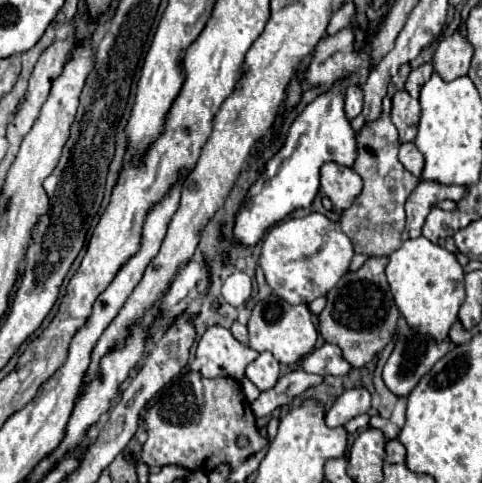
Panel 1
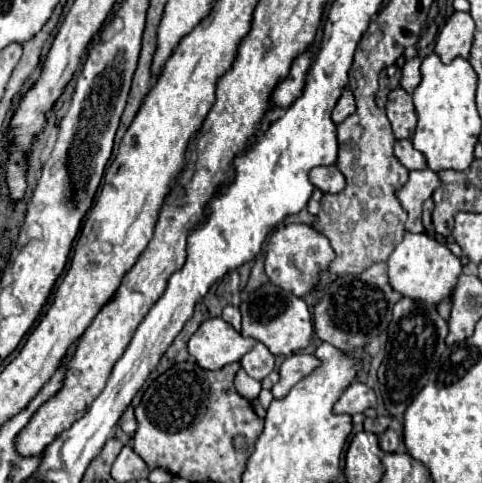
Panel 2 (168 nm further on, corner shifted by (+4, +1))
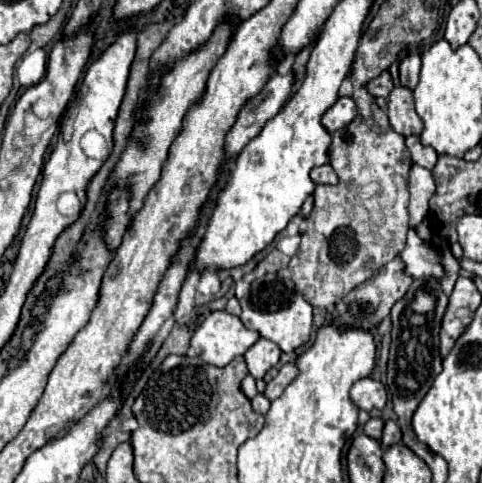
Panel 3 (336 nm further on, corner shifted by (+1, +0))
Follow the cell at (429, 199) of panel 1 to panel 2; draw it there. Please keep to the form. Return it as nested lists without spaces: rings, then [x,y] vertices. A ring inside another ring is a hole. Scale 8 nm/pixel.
[[[419,169],[409,173],[409,181],[399,191],[399,199],[403,209],[407,211],[409,219],[405,223],[405,229],[411,233],[423,233],[421,225],[421,207],[425,199],[431,197],[431,193],[439,187],[439,177],[431,169]]]

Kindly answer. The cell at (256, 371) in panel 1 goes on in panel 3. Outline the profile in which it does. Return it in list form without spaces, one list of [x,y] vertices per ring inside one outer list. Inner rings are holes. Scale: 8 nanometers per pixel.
[[[260,338],[260,340],[244,354],[250,376],[262,378],[272,366],[278,364],[280,354],[282,354],[282,352],[280,352],[280,348],[278,348],[274,342],[270,342],[270,340],[266,340],[266,338]]]

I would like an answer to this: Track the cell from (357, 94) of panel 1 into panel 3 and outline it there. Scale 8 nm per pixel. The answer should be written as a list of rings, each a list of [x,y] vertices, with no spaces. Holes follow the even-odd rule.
[[[342,96],[338,98],[338,102],[328,108],[328,112],[322,116],[322,124],[328,132],[336,132],[344,126],[348,126],[352,120],[356,118],[356,104],[352,98]]]

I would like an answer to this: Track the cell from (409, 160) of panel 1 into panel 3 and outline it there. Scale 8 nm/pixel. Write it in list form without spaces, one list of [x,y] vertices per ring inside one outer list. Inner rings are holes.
[[[408,136],[408,138],[406,138],[406,148],[408,148],[414,164],[420,164],[420,166],[424,166],[424,168],[428,168],[428,170],[434,168],[438,154],[436,154],[432,148],[422,146],[418,136]]]

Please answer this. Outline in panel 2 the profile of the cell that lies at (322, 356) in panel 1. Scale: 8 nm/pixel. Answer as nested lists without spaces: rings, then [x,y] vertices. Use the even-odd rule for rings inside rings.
[[[295,353],[289,355],[281,367],[279,367],[279,381],[273,385],[271,393],[275,399],[281,399],[289,393],[289,389],[301,381],[303,377],[307,377],[315,367],[319,365],[319,359],[315,355],[307,355],[307,353]]]

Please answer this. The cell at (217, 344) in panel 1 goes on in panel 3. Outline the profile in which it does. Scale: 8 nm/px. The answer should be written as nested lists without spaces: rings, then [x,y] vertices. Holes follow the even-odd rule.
[[[224,310],[212,312],[194,332],[187,356],[198,356],[206,364],[226,366],[258,342],[260,334],[248,330],[238,316]]]

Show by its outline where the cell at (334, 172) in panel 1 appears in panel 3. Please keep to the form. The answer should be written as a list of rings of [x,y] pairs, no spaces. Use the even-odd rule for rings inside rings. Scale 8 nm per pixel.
[[[330,164],[314,168],[310,172],[310,178],[314,180],[314,184],[336,184],[338,182],[338,176],[336,176],[336,172],[334,172],[334,168]]]

